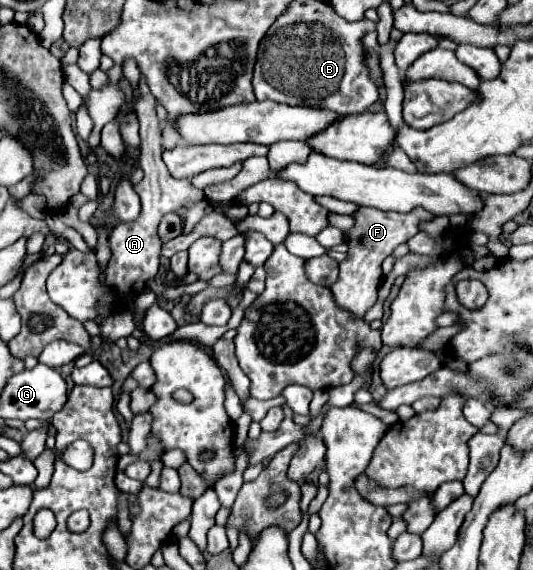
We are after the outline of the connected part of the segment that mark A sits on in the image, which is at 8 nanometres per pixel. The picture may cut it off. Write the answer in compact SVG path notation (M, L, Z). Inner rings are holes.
M140 80L140 100L136 102L136 116L140 122L140 168L144 170L144 178L140 184L134 185L136 194L142 200L142 212L136 222L122 222L118 224L110 236L110 248L112 248L112 258L106 266L106 284L104 288L110 290L116 296L116 310L128 308L128 300L136 296L146 280L154 278L158 272L158 260L160 260L160 248L162 242L158 238L158 224L164 214L168 212L178 212L180 208L188 208L196 204L198 200L204 200L202 190L196 190L190 186L190 180L178 180L172 178L166 164L162 162L162 146L160 146L160 136L162 128L156 118L156 100L150 96L150 90L146 90L146 80Z

